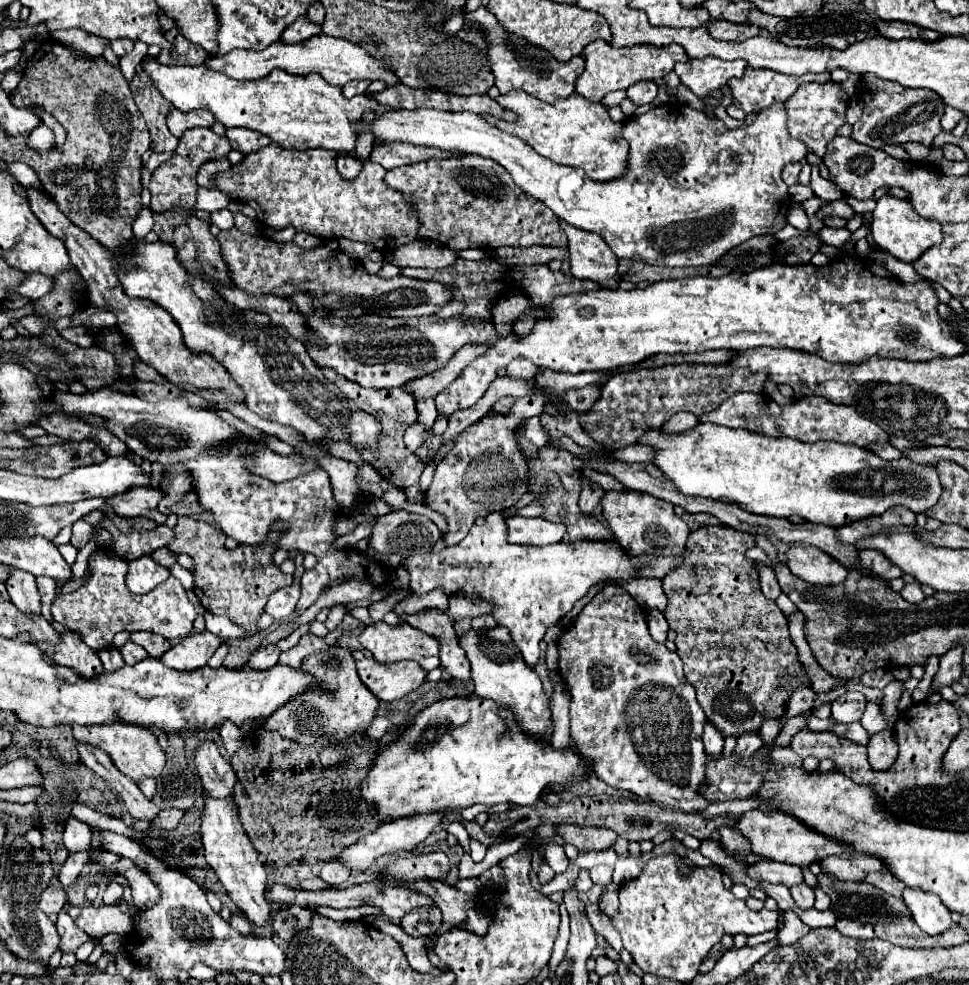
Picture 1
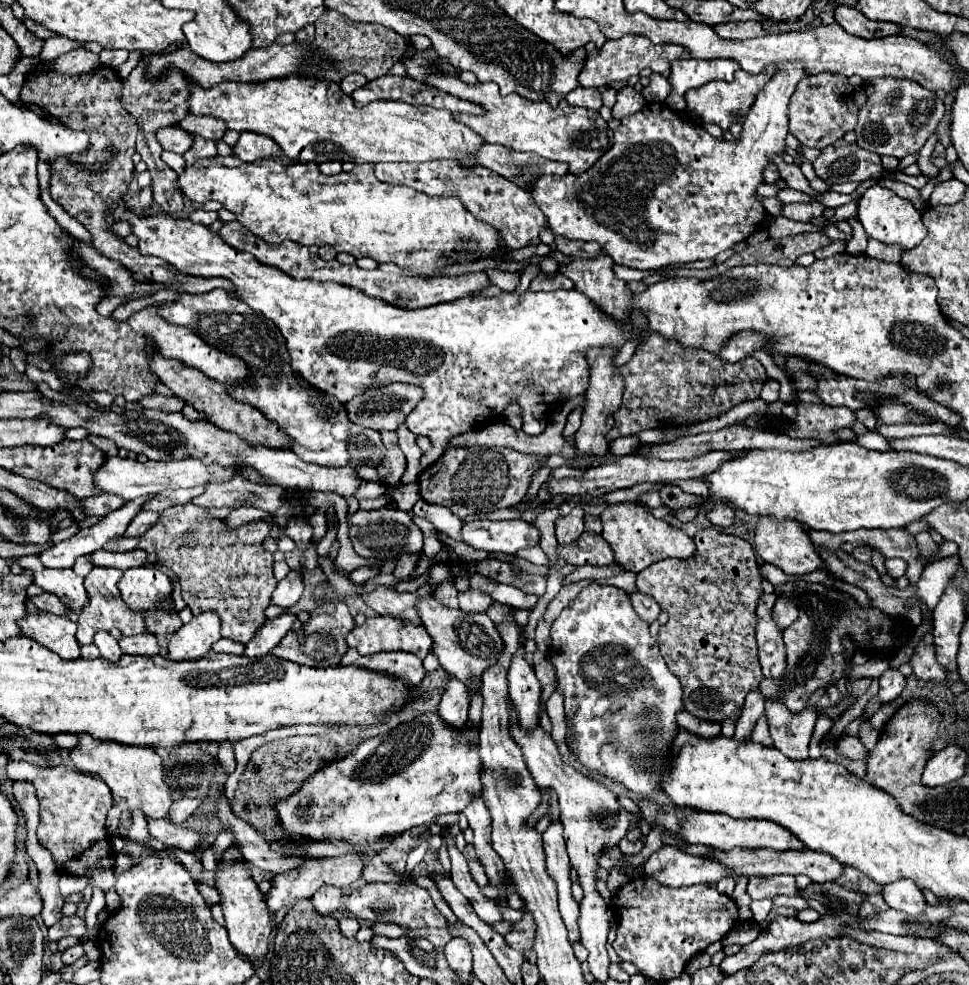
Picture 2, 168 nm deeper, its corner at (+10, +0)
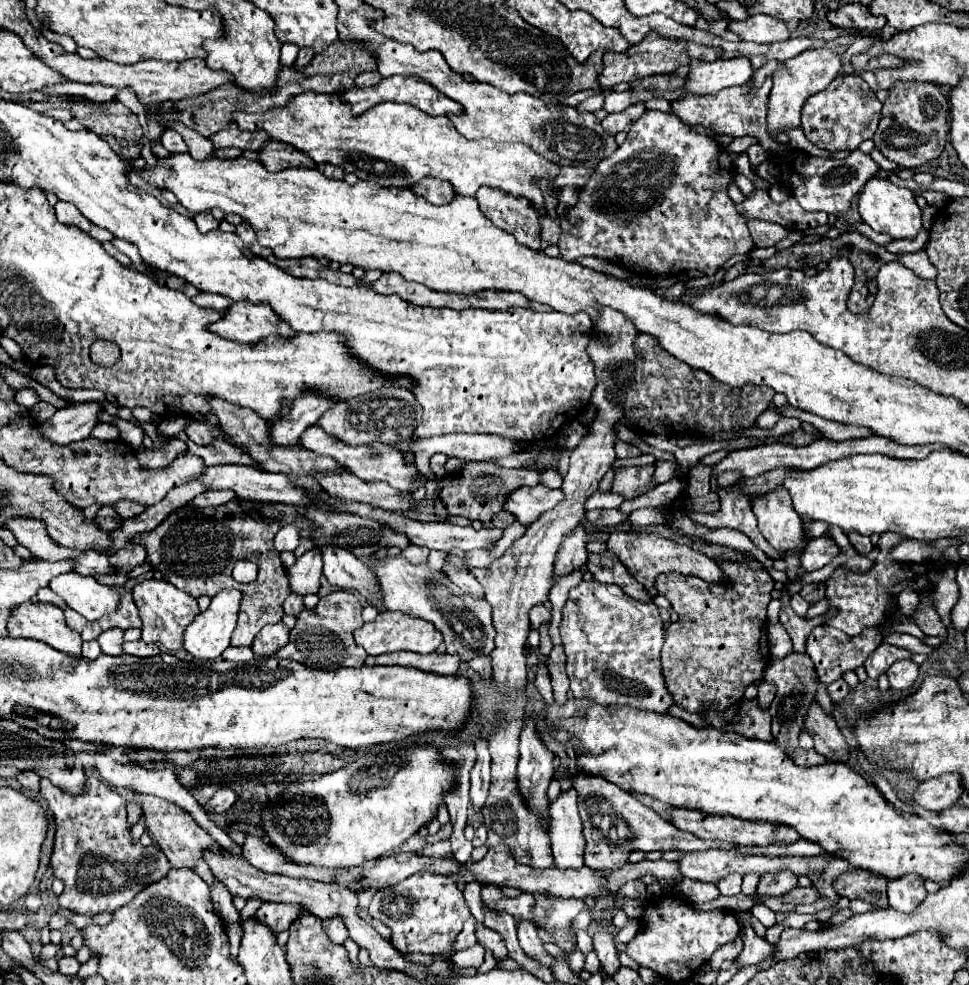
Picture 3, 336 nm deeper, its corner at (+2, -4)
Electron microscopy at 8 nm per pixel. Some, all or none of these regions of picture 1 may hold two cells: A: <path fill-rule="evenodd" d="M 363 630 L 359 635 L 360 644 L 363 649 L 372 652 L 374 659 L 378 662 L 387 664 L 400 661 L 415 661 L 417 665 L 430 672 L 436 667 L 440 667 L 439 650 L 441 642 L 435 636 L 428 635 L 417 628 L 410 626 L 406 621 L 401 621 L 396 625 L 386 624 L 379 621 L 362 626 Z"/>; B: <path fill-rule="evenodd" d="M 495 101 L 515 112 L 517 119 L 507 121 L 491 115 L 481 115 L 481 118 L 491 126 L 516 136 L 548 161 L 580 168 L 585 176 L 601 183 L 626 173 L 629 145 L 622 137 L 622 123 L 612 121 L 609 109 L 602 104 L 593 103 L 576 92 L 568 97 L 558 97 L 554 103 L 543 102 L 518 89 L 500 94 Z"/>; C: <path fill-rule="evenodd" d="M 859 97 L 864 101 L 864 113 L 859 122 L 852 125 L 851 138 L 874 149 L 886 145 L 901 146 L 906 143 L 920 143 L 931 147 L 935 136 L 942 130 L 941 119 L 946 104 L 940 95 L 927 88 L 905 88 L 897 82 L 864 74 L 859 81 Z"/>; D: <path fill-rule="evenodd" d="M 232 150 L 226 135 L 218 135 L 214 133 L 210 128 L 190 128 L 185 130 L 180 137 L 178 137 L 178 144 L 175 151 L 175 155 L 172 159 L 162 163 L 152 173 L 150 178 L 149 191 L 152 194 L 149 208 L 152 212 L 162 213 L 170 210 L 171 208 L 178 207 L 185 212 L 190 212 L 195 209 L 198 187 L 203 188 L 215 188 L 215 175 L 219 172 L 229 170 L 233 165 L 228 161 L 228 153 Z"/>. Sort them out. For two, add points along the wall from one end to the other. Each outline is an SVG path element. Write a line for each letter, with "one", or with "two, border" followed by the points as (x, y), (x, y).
A: one
B: one
C: one
D: two, border (226, 157), (208, 159), (198, 169), (195, 175), (195, 182), (198, 186)

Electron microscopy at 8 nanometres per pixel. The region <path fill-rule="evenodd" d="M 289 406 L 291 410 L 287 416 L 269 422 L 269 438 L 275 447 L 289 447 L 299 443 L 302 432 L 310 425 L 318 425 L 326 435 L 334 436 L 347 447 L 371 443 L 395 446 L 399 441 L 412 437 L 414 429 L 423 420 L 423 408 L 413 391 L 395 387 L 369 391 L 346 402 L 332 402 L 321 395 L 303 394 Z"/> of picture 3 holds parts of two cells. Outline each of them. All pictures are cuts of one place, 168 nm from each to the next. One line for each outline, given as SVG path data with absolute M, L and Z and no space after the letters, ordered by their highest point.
M384 387L369 391L346 402L333 402L332 408L326 410L315 425L334 436L347 447L357 447L371 443L383 443L395 446L399 441L414 435L414 429L423 420L423 408L414 397L413 391L404 388Z
M303 394L289 404L290 413L269 422L269 438L275 447L289 447L299 443L299 438L307 426L315 425L319 417L332 408L331 399L321 395Z

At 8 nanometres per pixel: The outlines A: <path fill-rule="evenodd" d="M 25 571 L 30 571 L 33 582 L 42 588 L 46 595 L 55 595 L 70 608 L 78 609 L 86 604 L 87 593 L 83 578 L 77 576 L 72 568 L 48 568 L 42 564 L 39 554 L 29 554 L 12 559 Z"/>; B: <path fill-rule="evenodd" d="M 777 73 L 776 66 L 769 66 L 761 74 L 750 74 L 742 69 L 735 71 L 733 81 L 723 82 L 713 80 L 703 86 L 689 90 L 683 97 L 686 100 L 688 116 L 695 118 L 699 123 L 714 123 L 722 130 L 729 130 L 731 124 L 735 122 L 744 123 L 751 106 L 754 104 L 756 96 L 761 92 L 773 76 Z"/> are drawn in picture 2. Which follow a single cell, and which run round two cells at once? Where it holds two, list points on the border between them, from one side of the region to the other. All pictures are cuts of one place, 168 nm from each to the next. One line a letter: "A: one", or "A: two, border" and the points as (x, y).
A: one
B: one

